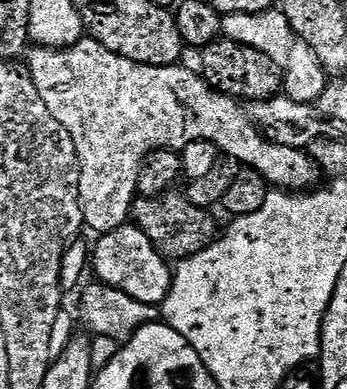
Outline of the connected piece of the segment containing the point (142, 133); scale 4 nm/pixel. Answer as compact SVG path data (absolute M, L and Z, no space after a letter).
M81 39L68 49L36 47L27 54L27 59L27 72L32 74L32 82L34 87L38 87L38 95L42 95L42 103L50 107L54 119L58 119L58 123L70 131L70 139L74 139L84 224L89 230L92 228L96 235L112 233L129 220L132 203L138 196L138 167L142 167L142 159L156 149L179 151L195 141L209 141L216 145L225 158L258 171L269 186L277 190L308 191L317 184L318 170L305 150L282 147L269 141L254 124L249 110L237 98L213 89L199 72L191 73L183 69L183 64L134 63L119 57L114 51L106 51L102 43L91 39Z

